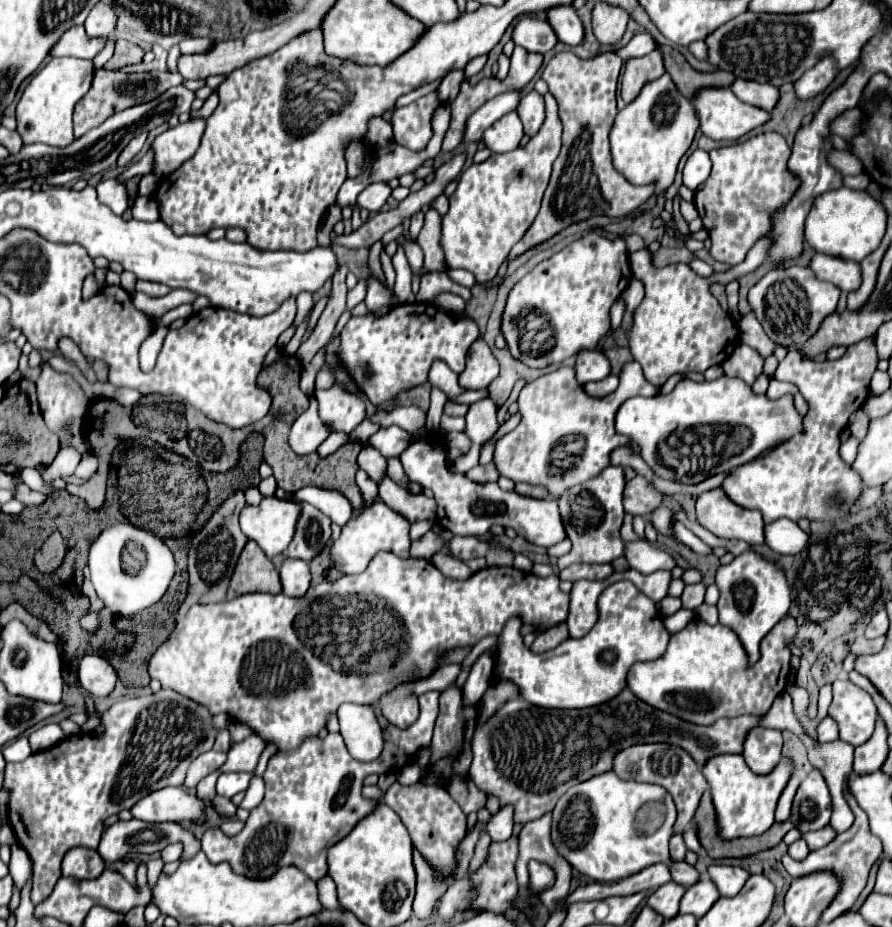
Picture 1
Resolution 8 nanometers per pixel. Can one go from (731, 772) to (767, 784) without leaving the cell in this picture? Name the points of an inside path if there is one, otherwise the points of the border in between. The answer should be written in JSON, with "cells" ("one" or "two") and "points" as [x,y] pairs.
{"cells":"one","points":[[747,780]]}

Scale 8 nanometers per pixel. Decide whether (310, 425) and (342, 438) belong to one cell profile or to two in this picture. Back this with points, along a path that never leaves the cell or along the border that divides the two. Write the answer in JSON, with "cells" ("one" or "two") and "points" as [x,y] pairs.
{"cells":"two","points":[[316,452],[320,444],[322,444],[329,437],[331,432]]}

